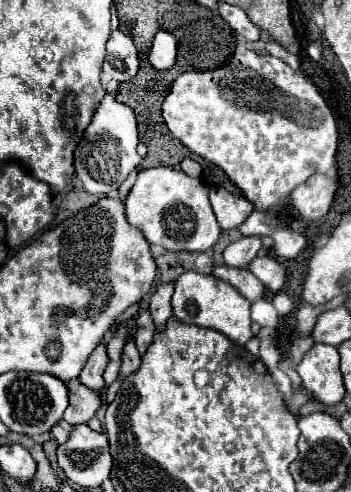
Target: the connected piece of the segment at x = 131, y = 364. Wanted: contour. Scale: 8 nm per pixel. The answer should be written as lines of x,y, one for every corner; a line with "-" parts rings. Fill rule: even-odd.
128,342
128,344
124,346
122,362
124,362
124,364
122,364
122,370
120,370
120,376
122,376
122,378
126,378
126,376
130,376
132,372
136,372
138,366
142,364
142,358
140,358
134,342

